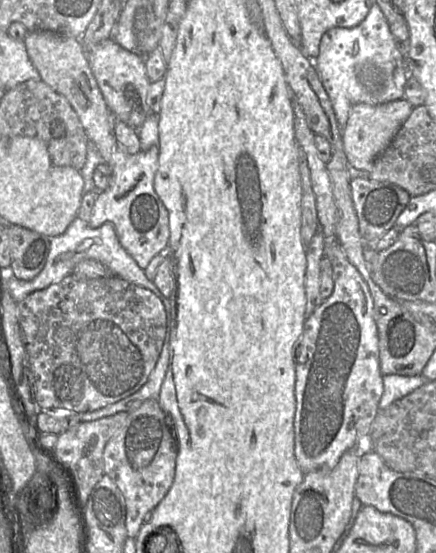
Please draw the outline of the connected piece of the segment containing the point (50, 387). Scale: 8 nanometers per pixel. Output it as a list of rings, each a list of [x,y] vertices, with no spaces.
[[[73,275],[29,294],[17,303],[35,401],[40,409],[87,413],[137,392],[159,359],[167,332],[161,300],[150,290],[116,276],[81,280]]]

